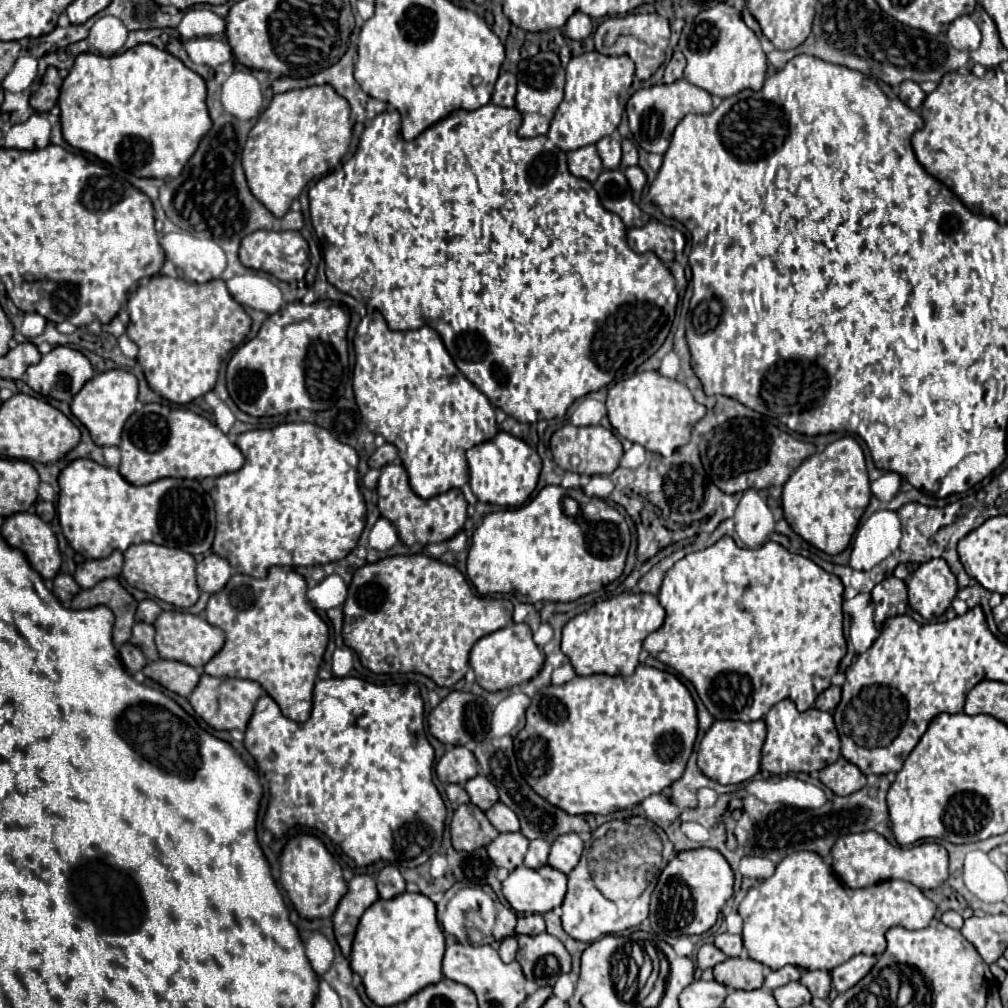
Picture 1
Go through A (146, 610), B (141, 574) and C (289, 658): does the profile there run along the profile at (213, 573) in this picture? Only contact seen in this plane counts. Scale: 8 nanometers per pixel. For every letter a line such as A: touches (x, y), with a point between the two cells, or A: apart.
A: apart
B: touches (196, 579)
C: touches (225, 585)

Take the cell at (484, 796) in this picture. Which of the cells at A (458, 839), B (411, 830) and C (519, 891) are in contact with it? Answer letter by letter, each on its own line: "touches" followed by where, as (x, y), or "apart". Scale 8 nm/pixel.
A: touches (477, 807)
B: apart
C: apart

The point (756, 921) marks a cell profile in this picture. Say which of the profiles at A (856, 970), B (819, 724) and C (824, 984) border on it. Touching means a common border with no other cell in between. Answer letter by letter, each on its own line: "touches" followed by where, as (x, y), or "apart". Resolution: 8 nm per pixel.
A: touches (852, 957)
B: apart
C: touches (817, 969)

